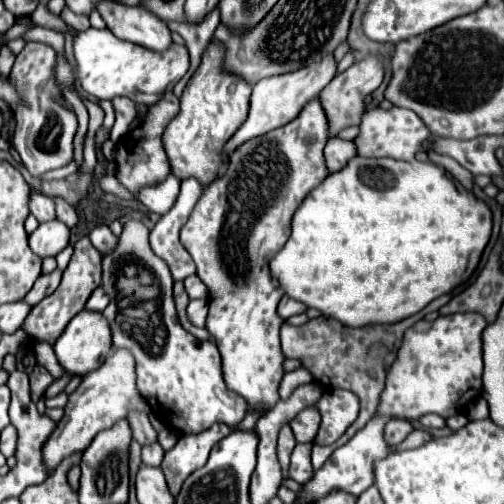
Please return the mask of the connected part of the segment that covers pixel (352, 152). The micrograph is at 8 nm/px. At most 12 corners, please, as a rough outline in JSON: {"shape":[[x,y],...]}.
{"shape":[[328,140],[324,154],[330,172],[358,156],[354,142]]}

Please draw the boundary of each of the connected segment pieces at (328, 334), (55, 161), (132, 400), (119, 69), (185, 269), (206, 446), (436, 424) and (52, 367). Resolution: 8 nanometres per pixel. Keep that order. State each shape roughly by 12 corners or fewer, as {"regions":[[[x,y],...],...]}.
{"regions":[[[452,296],[402,322],[364,330],[326,316],[280,328],[286,358],[326,388],[360,398],[360,416],[314,468],[376,414],[404,332]],[[28,42],[10,82],[14,146],[40,176],[74,158],[78,118],[56,52]],[[134,356],[84,376],[44,444],[54,470],[130,412],[148,412]],[[108,28],[74,40],[86,92],[156,104],[190,68],[186,46],[154,52]],[[184,180],[176,204],[150,232],[150,246],[174,280],[196,272],[178,234],[202,186]],[[214,424],[180,436],[164,454],[162,472],[178,496],[184,480],[202,468],[210,450],[232,428]],[[426,414],[418,422],[426,428],[444,428],[444,418]],[[36,344],[38,364],[52,374],[64,376],[66,370],[56,360],[50,344]]]}

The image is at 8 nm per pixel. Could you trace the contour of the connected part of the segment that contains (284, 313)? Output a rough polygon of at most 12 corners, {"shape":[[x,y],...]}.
{"shape":[[288,296],[280,300],[278,314],[288,320],[308,310],[306,304]]}

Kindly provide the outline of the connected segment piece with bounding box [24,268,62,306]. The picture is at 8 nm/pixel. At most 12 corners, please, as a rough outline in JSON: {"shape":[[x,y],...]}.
{"shape":[[60,268],[42,274],[26,294],[30,306],[58,288],[62,270]]}

